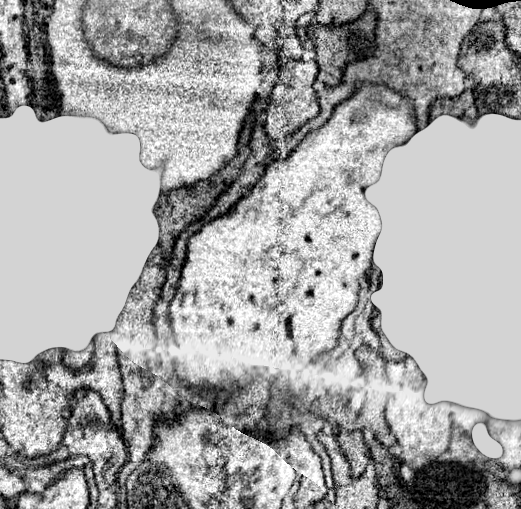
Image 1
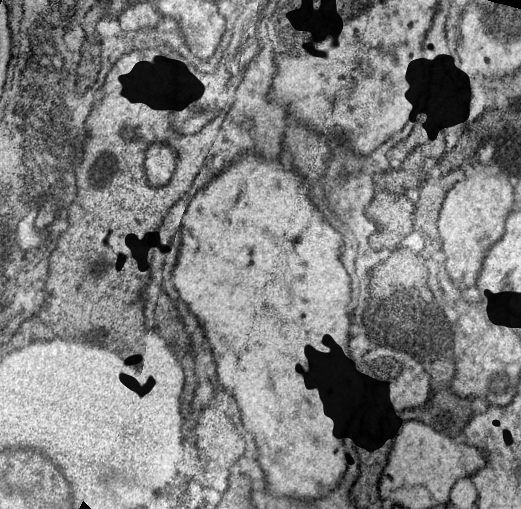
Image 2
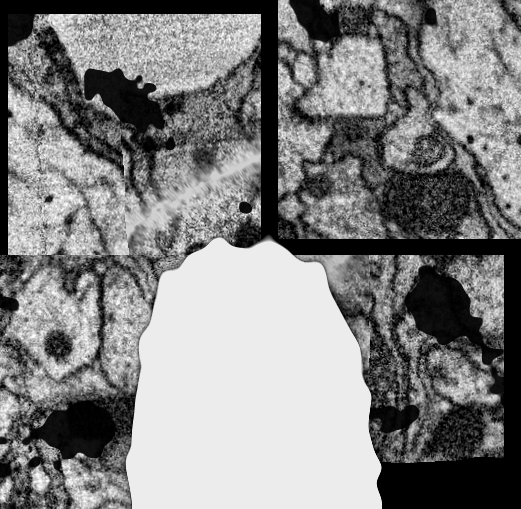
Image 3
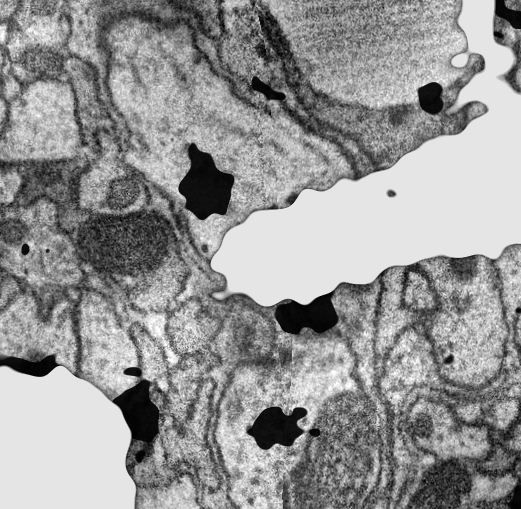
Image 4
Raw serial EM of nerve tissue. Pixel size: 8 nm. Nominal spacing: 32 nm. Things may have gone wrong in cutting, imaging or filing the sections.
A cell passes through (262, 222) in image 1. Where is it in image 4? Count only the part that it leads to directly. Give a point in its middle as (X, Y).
(283, 198)

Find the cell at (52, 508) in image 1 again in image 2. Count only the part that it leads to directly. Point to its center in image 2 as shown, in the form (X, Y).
(202, 27)

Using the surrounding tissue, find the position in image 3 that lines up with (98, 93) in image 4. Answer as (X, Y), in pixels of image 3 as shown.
(407, 50)

